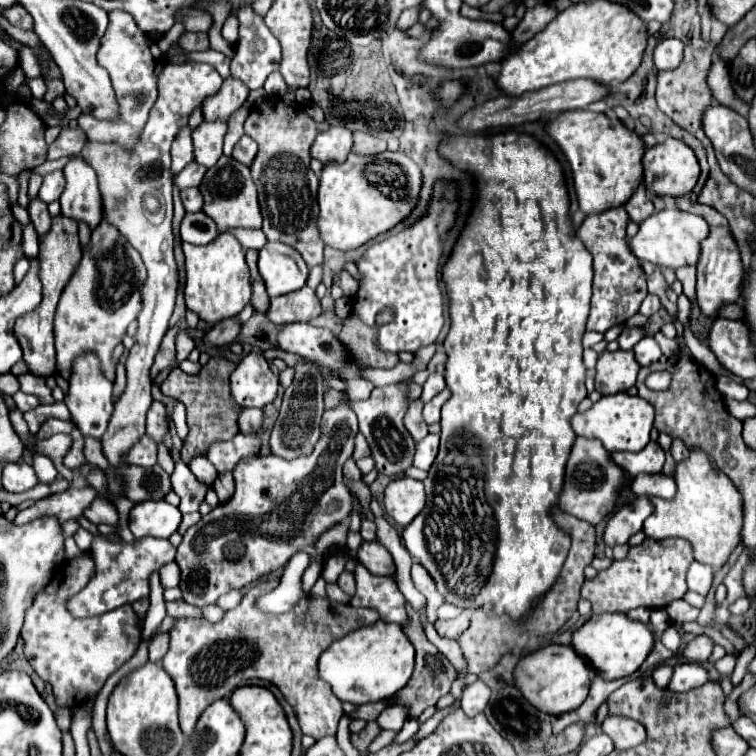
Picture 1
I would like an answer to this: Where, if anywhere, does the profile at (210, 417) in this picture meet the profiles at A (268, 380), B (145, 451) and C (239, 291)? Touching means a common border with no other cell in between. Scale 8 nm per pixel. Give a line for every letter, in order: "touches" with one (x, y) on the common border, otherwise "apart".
A: touches (230, 386)
B: apart
C: apart

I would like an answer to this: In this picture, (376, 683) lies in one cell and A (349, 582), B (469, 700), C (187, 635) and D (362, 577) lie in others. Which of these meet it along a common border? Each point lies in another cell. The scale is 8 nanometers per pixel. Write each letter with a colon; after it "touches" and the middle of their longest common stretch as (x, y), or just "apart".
A: apart
B: apart
C: touches (326, 648)
D: touches (391, 622)

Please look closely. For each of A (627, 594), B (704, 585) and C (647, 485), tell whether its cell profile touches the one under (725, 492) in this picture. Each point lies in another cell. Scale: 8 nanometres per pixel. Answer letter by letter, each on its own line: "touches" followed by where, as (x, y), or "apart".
A: touches (675, 537)
B: touches (705, 564)
C: touches (666, 498)

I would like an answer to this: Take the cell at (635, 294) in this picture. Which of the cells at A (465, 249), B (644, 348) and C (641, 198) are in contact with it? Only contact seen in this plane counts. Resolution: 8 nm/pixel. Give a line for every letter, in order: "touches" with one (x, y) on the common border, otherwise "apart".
A: touches (592, 273)
B: apart
C: touches (627, 212)

